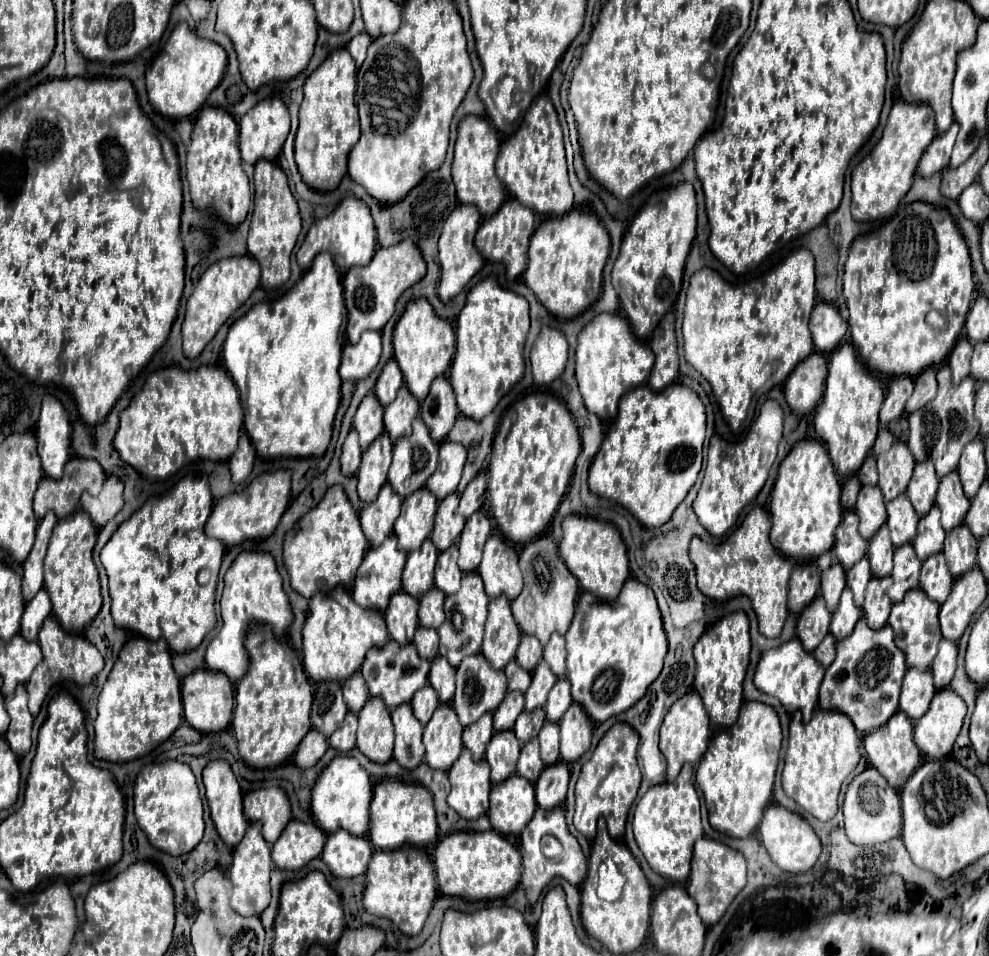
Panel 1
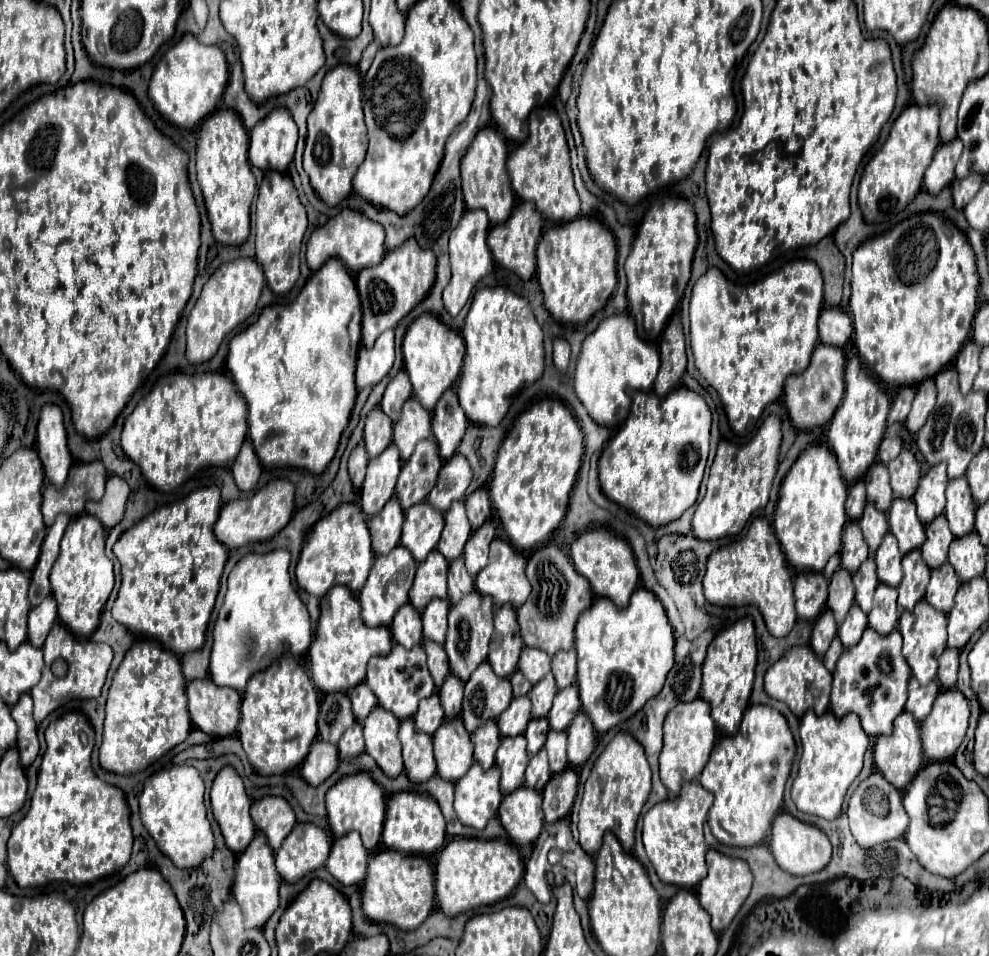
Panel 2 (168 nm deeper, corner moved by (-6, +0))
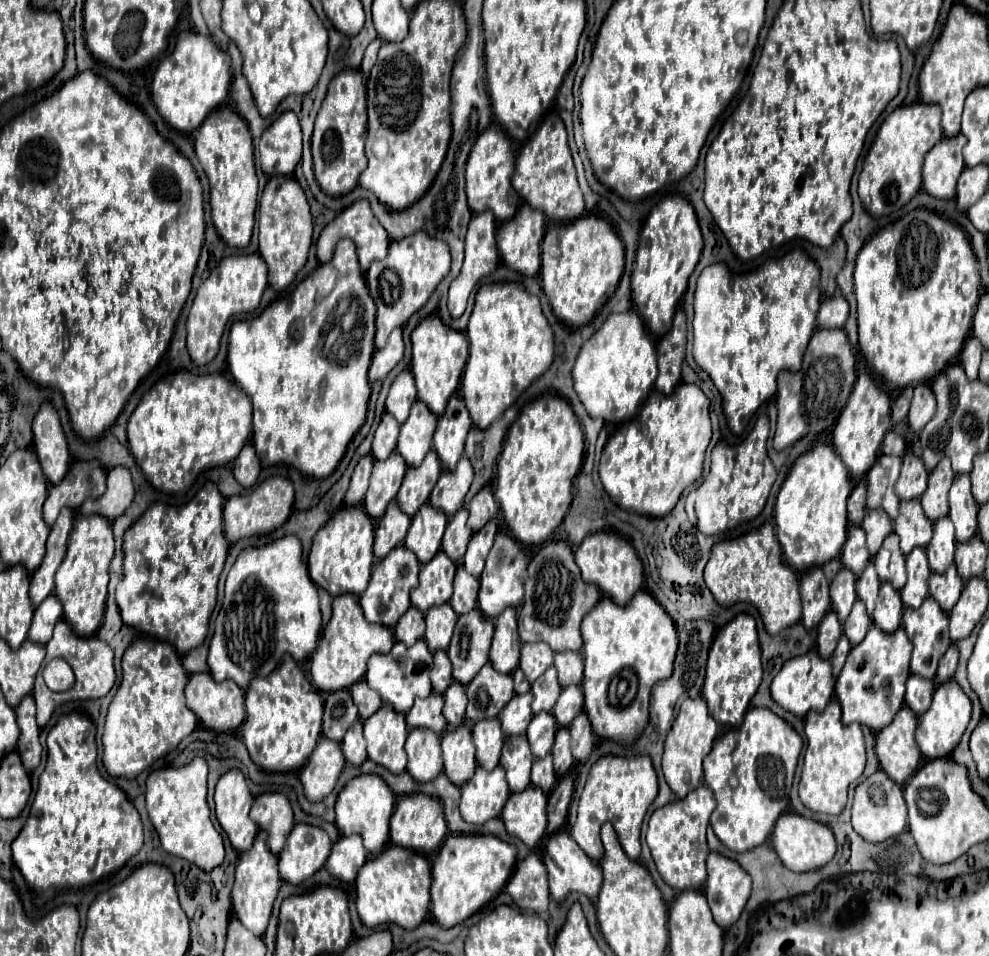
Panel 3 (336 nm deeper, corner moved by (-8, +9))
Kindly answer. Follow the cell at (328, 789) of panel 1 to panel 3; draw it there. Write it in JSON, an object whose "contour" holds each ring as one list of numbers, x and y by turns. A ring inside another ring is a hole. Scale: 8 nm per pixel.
{"contour":[[358,775,350,779,336,799,336,827,340,835,362,835,366,851,380,853,388,843,388,821,394,811,394,793,380,775]]}

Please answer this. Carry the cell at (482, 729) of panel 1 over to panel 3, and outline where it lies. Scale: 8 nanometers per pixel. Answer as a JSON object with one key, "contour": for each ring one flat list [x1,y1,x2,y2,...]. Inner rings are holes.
{"contour":[[482,719,472,725,472,741,476,745,478,765,492,771,498,765,504,733,500,729,498,719]]}

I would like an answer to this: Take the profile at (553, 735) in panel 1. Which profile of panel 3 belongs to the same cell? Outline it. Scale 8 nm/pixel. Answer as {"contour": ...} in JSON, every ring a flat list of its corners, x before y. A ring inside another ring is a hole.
{"contour":[[560,727,558,733,556,733,554,747,552,747,552,757,554,757,556,775,564,777,574,763,574,757,572,757,572,751,570,751,570,733,568,733,566,727]]}

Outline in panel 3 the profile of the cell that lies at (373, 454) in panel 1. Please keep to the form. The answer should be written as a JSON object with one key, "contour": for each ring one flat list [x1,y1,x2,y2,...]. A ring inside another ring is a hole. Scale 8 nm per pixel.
{"contour":[[394,451,384,461,374,461,370,487,368,487,366,499,364,499,366,513,372,519,380,519,380,515,384,515,388,503,396,497,396,493,400,489,406,469,408,469,408,465,406,465,404,457,400,457,398,451]]}

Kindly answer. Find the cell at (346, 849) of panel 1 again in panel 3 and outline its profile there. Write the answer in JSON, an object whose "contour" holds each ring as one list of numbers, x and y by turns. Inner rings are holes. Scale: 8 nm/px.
{"contour":[[360,835,340,837,332,847,326,867,334,877,338,877,346,883,352,883,356,879,360,867,366,863,366,857,368,857,368,853,362,845]]}

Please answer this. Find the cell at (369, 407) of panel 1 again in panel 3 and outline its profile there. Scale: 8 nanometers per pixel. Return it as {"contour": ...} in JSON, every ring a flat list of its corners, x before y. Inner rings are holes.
{"contour":[[384,411,382,419,378,423,378,429,374,433,374,441,372,441,372,455,374,455,374,459,382,461,396,449,398,431,400,431,400,425,396,423,396,419,388,411]]}

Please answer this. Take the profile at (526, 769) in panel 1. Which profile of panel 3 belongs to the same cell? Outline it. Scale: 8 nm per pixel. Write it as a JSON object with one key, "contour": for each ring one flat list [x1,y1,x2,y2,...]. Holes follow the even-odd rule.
{"contour":[[548,753,542,759,534,759,532,763,532,785,540,787,544,793,548,793,556,783,556,773,552,767,552,755]]}

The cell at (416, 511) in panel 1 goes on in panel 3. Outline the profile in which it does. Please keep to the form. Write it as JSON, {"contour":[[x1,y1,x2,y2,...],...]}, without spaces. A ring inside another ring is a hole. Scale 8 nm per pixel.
{"contour":[[430,503,422,505,412,517,404,547,408,547,420,559,420,563,428,563,428,559,432,559,432,555,436,555,436,551,440,549,446,523,448,517,442,511,438,511]]}

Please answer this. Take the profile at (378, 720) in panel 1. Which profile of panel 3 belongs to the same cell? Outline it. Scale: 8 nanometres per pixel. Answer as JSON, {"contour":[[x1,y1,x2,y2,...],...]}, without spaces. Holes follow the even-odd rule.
{"contour":[[382,705,376,711,376,715,364,721,364,739,368,743,368,757,392,773,400,773,406,769,406,751,404,751,406,735,408,735,406,719,402,713,394,711,392,705]]}

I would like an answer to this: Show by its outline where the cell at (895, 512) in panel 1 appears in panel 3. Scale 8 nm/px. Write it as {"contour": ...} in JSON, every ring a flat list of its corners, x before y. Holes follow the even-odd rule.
{"contour":[[920,499,900,501,900,515,894,521,894,533,900,537,900,549,908,555,914,547,924,547,932,539,932,521,926,519]]}

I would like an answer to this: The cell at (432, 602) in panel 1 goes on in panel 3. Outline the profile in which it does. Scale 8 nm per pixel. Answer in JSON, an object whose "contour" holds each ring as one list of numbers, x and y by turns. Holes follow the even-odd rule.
{"contour":[[450,603,434,605,426,611,426,635,424,635,424,639,426,639,430,651,448,649,456,619,458,619,458,615,452,611]]}

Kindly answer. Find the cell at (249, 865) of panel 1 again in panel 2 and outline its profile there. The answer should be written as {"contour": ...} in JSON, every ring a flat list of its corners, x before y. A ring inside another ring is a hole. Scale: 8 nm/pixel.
{"contour":[[258,832,246,852,238,856,236,862,236,878,232,886,232,896,238,902,242,914,244,914,244,926,246,928,262,928,266,920,274,914,278,908,278,888,280,888,280,876,274,866,274,852,266,842,266,836]]}

